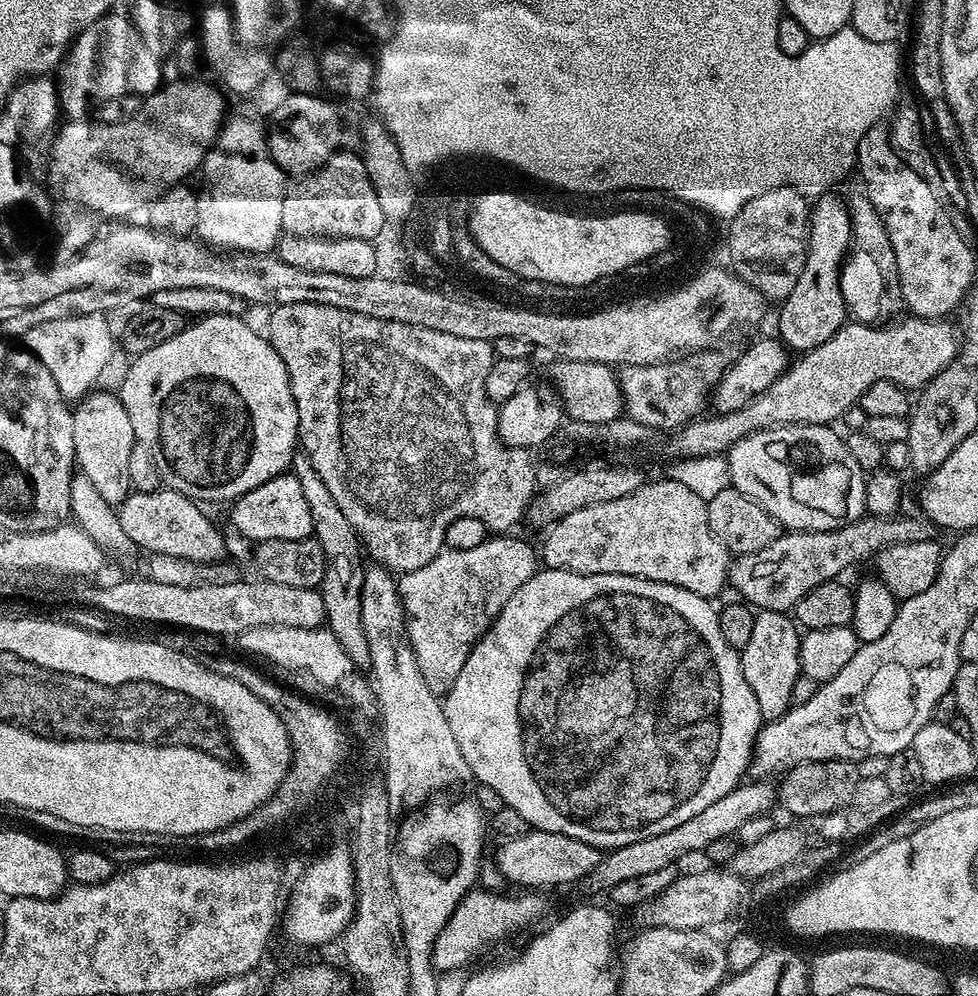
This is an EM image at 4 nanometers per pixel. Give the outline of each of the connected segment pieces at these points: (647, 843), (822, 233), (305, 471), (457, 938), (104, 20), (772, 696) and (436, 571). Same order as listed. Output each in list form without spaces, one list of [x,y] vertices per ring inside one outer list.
[[[756,778],[749,782],[742,782],[726,798],[718,798],[711,806],[706,806],[706,810],[694,814],[694,818],[689,818],[682,822],[682,826],[674,826],[674,830],[666,830],[666,834],[654,834],[650,838],[642,838],[638,842],[630,842],[621,848],[613,848],[606,855],[603,855],[598,862],[598,866],[590,877],[591,883],[597,884],[601,890],[607,890],[618,886],[618,882],[630,882],[631,880],[644,880],[652,876],[655,872],[660,872],[663,868],[668,868],[671,864],[679,862],[683,856],[688,856],[691,852],[703,853],[710,842],[718,838],[727,836],[735,837],[738,826],[746,822],[746,818],[754,818],[771,813],[778,800],[778,792],[772,788],[767,779]]]
[[[825,194],[811,205],[806,266],[802,270],[802,278],[798,278],[798,286],[794,286],[794,290],[790,290],[788,297],[779,305],[779,339],[785,349],[793,353],[796,351],[796,354],[822,346],[822,342],[829,340],[846,323],[840,271],[853,247],[851,216],[847,203],[832,195],[836,194]]]
[[[298,452],[291,463],[292,474],[298,478],[302,485],[302,494],[309,503],[313,537],[321,544],[326,558],[325,574],[318,587],[320,597],[323,598],[326,626],[335,634],[342,648],[352,664],[358,668],[367,667],[369,662],[369,647],[366,643],[365,628],[362,626],[361,588],[364,581],[365,563],[362,562],[362,544],[356,535],[345,512],[338,506],[334,496],[327,489],[318,472],[314,470],[313,463],[307,455]]]
[[[473,890],[466,893],[462,902],[450,914],[450,920],[446,926],[442,926],[442,932],[432,943],[432,964],[437,973],[456,972],[464,968],[475,956],[480,956],[491,944],[536,924],[548,912],[548,900],[540,890],[516,890],[513,896],[496,896],[492,890]]]
[[[116,15],[103,16],[86,26],[86,30],[76,35],[61,60],[58,69],[58,95],[65,117],[87,117],[92,96],[124,96],[127,92],[137,92],[140,98],[144,98],[161,87],[161,57],[155,56],[150,46],[146,46],[142,34],[138,34],[127,15]]]
[[[756,612],[754,631],[750,642],[739,649],[740,665],[754,698],[758,698],[761,721],[777,720],[792,707],[794,682],[800,674],[800,637],[801,629],[788,612]]]
[[[496,534],[482,542],[482,546],[474,546],[470,550],[454,550],[453,548],[439,552],[426,566],[413,572],[403,573],[399,577],[398,587],[404,601],[404,619],[408,625],[408,641],[414,650],[414,658],[426,686],[437,694],[447,694],[454,686],[454,678],[462,674],[462,666],[466,666],[466,658],[470,658],[472,645],[477,644],[488,631],[496,615],[514,598],[514,594],[522,587],[522,582],[530,579],[538,570],[538,552],[524,540],[512,536],[516,534]]]

